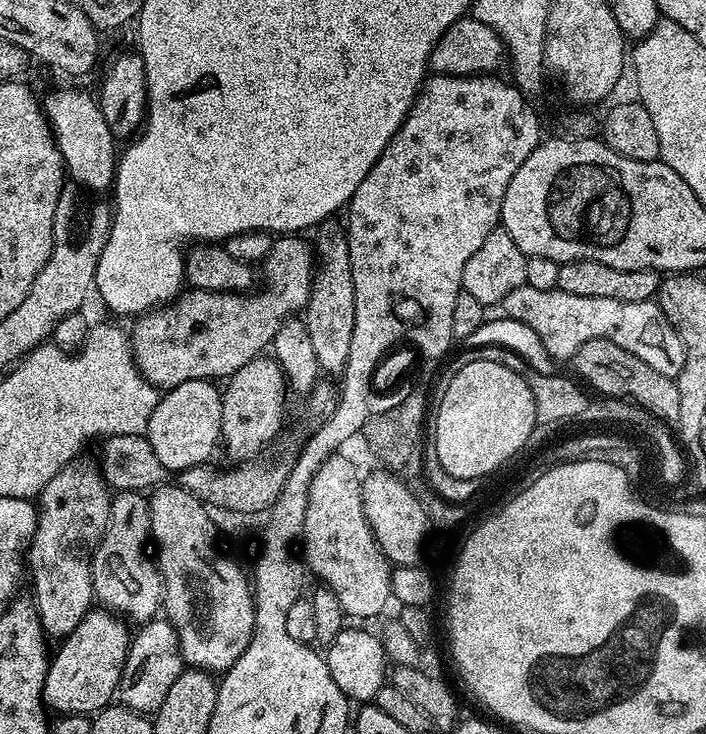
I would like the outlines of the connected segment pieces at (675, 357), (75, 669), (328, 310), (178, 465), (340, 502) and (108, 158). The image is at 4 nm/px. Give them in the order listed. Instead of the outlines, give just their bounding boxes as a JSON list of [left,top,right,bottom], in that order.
[[502,283,684,378],[44,607,133,716],[302,222,354,378],[146,380,224,474],[302,454,393,622],[42,88,118,193]]

